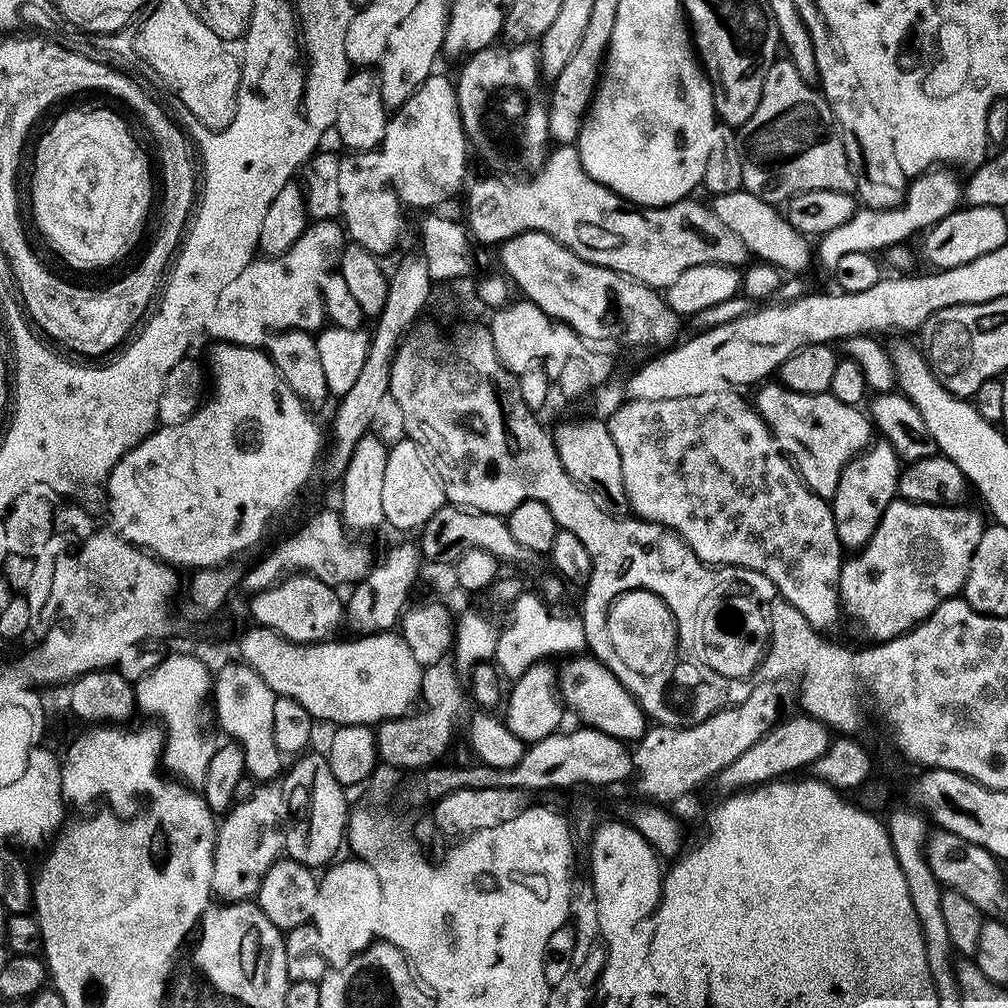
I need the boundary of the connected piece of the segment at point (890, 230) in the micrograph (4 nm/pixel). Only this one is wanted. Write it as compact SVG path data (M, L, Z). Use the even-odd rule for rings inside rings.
M936 166L931 170L915 177L908 185L903 202L896 208L883 208L874 210L873 208L859 207L856 212L837 229L828 231L824 236L819 237L816 244L816 260L826 268L826 271L832 272L840 261L841 257L850 252L877 253L876 250L885 251L893 246L905 243L910 236L930 229L933 225L939 223L946 215L959 207L962 200L962 184L957 180L954 173L944 166Z

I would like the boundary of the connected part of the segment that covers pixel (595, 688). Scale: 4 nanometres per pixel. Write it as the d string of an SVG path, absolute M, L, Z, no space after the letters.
M580 654L563 662L565 664L558 668L558 693L567 711L577 712L584 719L581 721L587 727L619 737L621 735L620 704L628 704L629 710L636 714L640 712L640 703L632 699L626 686L622 686L622 682L616 677L616 672L606 670L606 666L602 666L591 655Z

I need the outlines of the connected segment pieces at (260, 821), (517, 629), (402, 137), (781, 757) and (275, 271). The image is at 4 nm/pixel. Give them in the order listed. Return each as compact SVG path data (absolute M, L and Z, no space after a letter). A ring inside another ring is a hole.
M274 782L257 785L250 798L244 802L235 803L228 810L223 819L219 821L216 831L211 886L213 895L217 899L227 903L236 903L255 897L266 870L284 852L283 820L287 814L287 799L283 794L283 789Z
M523 594L517 597L511 605L512 621L508 629L501 631L497 638L495 663L503 668L516 668L516 673L522 675L529 666L535 664L546 650L553 650L557 644L577 646L584 638L583 619L563 616L560 612L551 612L549 601L543 595L530 596Z
M428 76L404 105L391 113L384 135L382 160L388 163L386 172L401 205L432 210L435 204L450 199L460 187L465 187L468 156L470 145L462 126L453 77Z
M799 715L792 716L789 720L781 719L765 736L758 738L758 742L754 742L754 746L750 746L746 754L738 754L738 758L734 758L730 766L726 766L718 773L718 781L720 780L721 786L725 788L723 790L725 793L735 794L741 790L754 788L757 784L767 784L791 777L799 773L796 772L799 768L807 769L818 758L822 758L822 754L828 752L834 739L829 725L814 716Z
M335 219L309 223L290 250L280 256L252 259L246 270L222 289L222 294L218 294L218 306L207 322L206 332L216 342L260 348L273 333L304 331L312 334L325 327L321 281L339 261L345 247L345 229Z

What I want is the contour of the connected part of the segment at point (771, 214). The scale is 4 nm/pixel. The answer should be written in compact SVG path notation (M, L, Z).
M741 190L712 196L710 207L713 214L722 222L722 226L731 230L757 261L773 264L775 268L788 274L802 274L810 262L813 263L814 250L809 237L796 227L790 226L790 222L778 211L775 203L755 196L752 192Z

